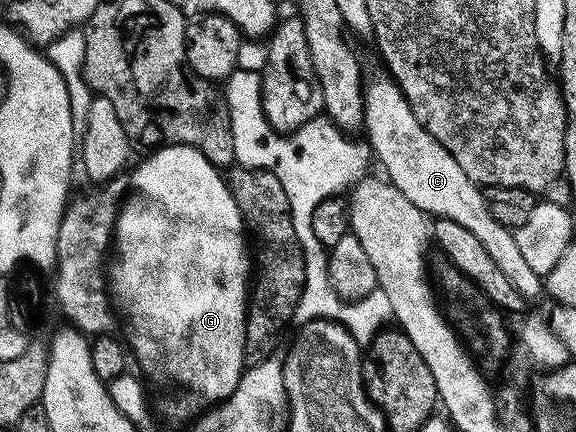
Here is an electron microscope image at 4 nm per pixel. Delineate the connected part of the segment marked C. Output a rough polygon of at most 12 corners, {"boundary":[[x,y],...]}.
{"boundary":[[390,78],[365,87],[362,126],[417,209],[465,225],[530,301],[541,276],[453,153]]}

